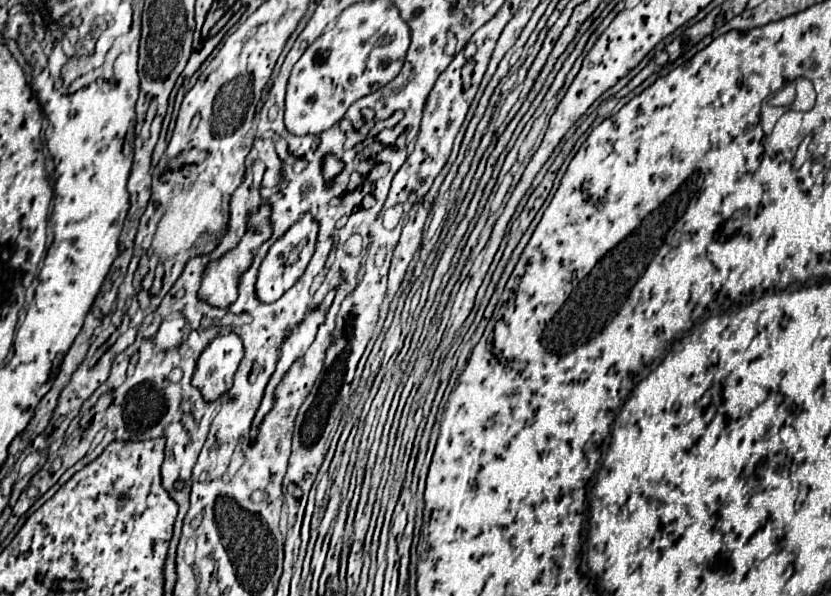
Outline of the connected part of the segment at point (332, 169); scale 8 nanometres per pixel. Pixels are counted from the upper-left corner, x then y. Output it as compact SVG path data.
M327 154L325 162L323 162L323 178L327 182L331 182L335 176L339 176L345 170L345 162L341 158L337 158L335 154Z

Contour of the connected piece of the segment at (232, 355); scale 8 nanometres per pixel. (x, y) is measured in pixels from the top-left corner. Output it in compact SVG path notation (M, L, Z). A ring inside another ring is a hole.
M235 332L217 334L201 352L193 374L197 386L207 402L225 394L225 386L233 384L235 370L243 358L243 342Z

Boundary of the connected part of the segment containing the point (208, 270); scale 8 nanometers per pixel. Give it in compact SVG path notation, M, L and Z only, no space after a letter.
M217 262L205 266L199 288L199 300L215 308L229 308L237 300L237 286L243 272L245 264L237 262Z

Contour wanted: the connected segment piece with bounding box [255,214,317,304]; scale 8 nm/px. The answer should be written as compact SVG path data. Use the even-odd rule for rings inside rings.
M309 214L301 216L301 220L297 224L293 224L283 238L279 238L267 252L261 268L259 268L259 276L257 276L257 298L265 304L271 304L275 300L279 300L305 272L307 262L313 256L315 250L315 242L317 242L317 222L313 222L313 218L309 218Z

